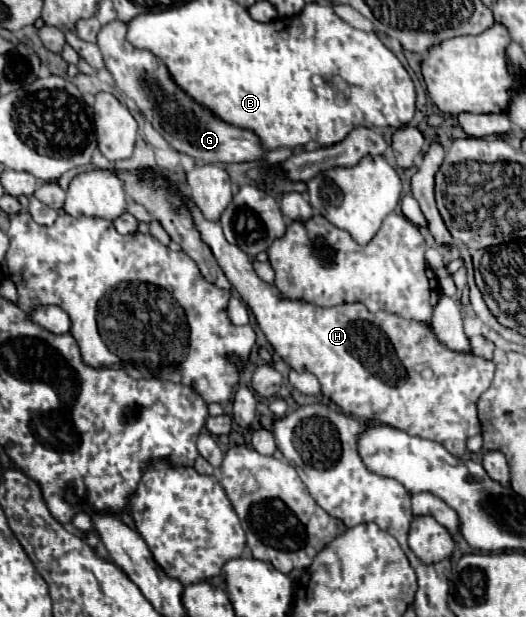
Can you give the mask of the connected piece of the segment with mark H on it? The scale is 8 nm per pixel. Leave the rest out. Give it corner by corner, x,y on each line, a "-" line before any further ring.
189,203
189,207
201,239
211,247
229,283
251,307
273,351
291,369
317,375
323,395
351,417
385,423
409,435
433,439
451,455
465,455
467,439
481,431
475,405
493,381
493,361
473,353
451,351
435,337
427,323
385,311
369,313
361,303
317,307
281,297
275,285
255,275
249,255
227,243
219,223
207,221
195,205

